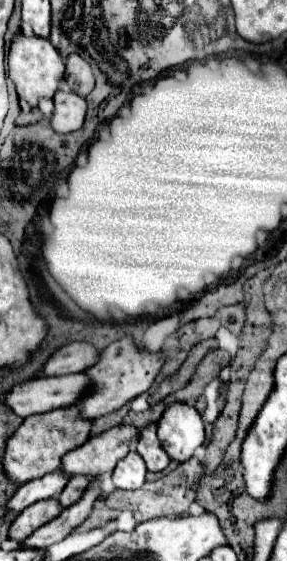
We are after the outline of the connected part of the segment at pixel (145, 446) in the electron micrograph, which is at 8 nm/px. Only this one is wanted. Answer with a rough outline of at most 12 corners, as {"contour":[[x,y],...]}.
{"contour":[[155,423],[137,441],[137,453],[149,471],[163,471],[169,455],[163,451]]}

